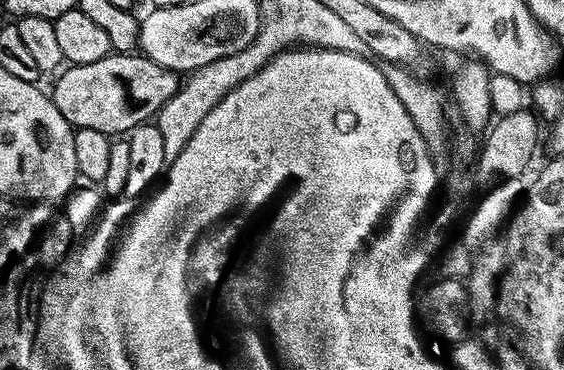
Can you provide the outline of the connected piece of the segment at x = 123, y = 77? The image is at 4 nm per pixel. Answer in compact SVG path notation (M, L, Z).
M114 51L99 61L72 64L57 77L51 98L69 125L75 129L96 129L110 137L128 134L137 125L154 118L181 84L178 72L140 53Z

